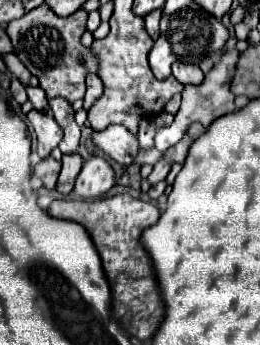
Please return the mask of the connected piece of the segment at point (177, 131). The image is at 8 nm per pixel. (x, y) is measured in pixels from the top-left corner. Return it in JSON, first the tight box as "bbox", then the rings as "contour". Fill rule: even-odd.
{"bbox":[155,50,239,153],"contour":[[[237,50],[225,52],[221,56],[221,60],[215,64],[215,68],[205,76],[205,80],[203,80],[201,86],[185,86],[185,90],[183,90],[183,102],[181,102],[181,108],[179,108],[177,116],[174,117],[173,124],[169,128],[157,128],[157,136],[155,136],[155,148],[157,150],[164,153],[167,148],[175,146],[185,136],[187,128],[193,122],[201,122],[207,128],[219,116],[225,116],[225,114],[235,112],[235,104],[233,104],[233,98],[235,96],[229,90],[229,82],[233,78],[233,70],[235,70],[237,58],[239,58],[239,52]]]}

